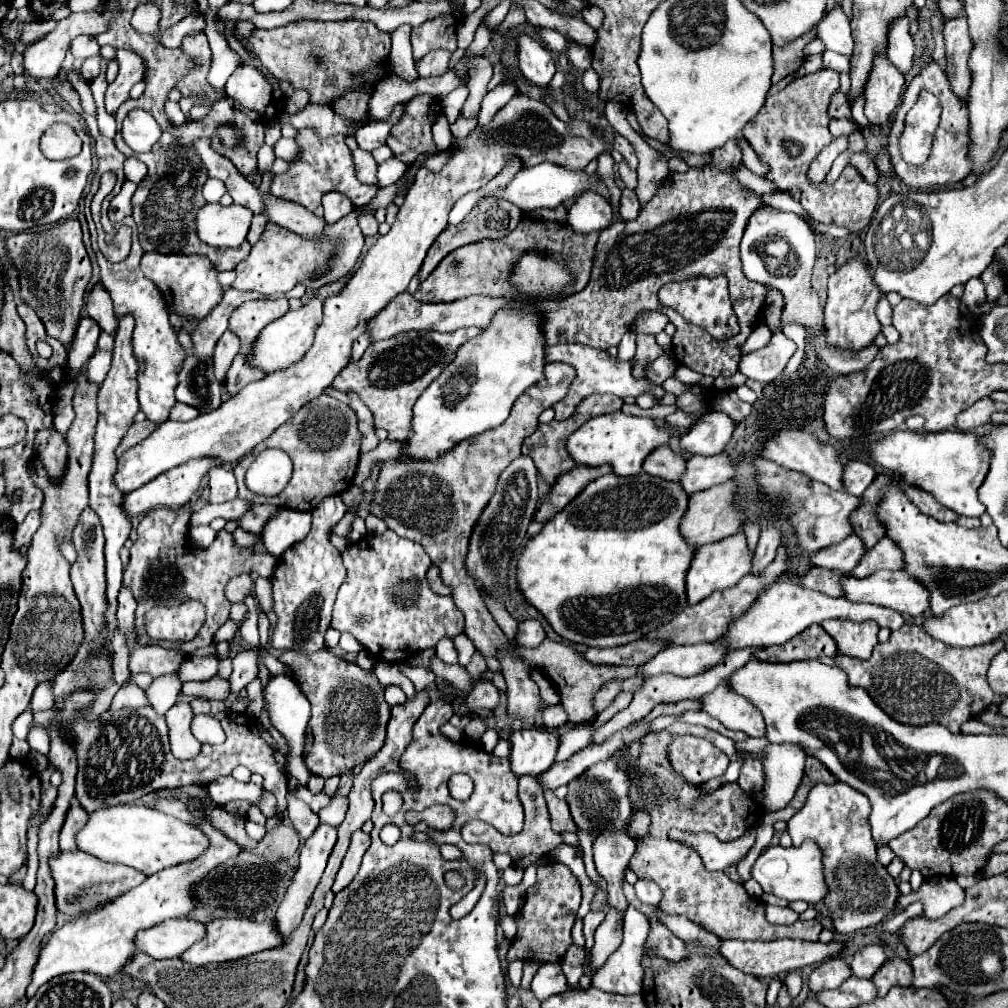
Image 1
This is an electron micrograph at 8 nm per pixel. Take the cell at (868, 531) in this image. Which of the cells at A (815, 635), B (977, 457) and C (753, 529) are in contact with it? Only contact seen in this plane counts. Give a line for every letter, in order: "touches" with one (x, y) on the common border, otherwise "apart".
A: apart
B: touches (888, 474)
C: apart

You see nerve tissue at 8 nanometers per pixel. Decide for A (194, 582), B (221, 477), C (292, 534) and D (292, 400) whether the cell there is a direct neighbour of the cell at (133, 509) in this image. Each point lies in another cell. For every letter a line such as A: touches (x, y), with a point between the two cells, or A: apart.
A: touches (165, 507)
B: touches (212, 469)
C: apart
D: touches (174, 467)

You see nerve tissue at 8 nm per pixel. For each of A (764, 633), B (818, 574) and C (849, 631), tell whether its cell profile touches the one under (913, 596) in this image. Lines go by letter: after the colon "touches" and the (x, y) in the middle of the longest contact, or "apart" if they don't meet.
A: touches (877, 605)
B: touches (841, 586)
C: apart

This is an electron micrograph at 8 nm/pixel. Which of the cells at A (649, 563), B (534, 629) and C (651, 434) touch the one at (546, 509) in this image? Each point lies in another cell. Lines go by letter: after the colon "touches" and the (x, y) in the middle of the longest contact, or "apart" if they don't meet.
A: touches (576, 495)
B: apart
C: touches (594, 466)

